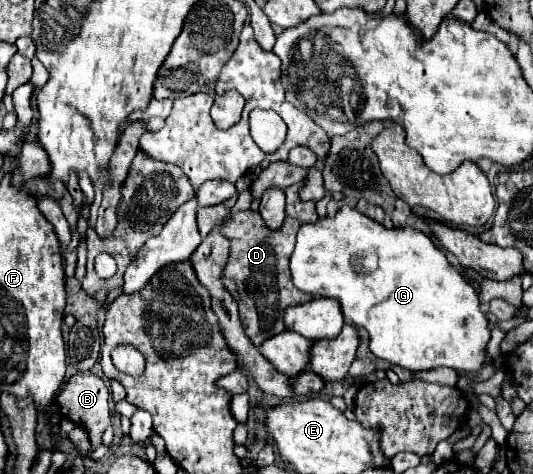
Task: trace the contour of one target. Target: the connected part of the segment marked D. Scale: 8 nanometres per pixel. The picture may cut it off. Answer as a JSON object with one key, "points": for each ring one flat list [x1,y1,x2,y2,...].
{"points":[[305,182,301,184,295,184,287,190,287,210,285,210,285,222,281,228,277,230,271,230,265,226,263,218,259,212,253,212,253,210,243,210,243,212,237,212,233,214,221,228,221,234,231,242,231,248,229,248,229,258,227,258,227,264,223,268,223,274,221,274,221,282,223,286,229,290,229,294,233,294,233,298,237,300,237,306,239,306,239,318,241,318,241,324,245,328,245,334,247,338,253,342,255,348,261,346,261,342,269,340,271,336,277,336,281,332,287,330,287,326,283,324,283,310,289,308,289,306,297,306,297,304,303,304,307,302,311,296,297,290,295,284,291,282,291,272,289,272,289,256,293,252,293,244,295,244,295,234,297,234,297,228,301,224,311,224,311,222,317,222,317,212,315,212,315,202,303,202,299,196,297,196,297,190,303,186]]}

